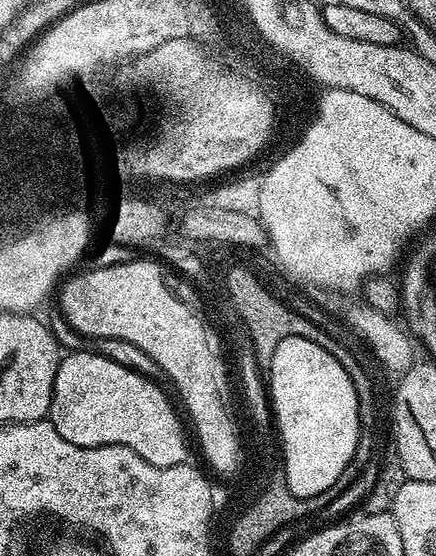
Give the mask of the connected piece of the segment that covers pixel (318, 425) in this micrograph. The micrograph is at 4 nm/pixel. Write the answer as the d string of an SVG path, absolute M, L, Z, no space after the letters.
M285 337L277 345L273 353L273 361L269 368L269 403L273 415L281 421L281 435L287 441L287 460L285 460L290 480L295 491L308 493L315 498L324 493L339 481L341 473L352 464L355 449L359 444L360 421L357 393L353 389L353 381L333 353L321 349L313 341L305 337Z

